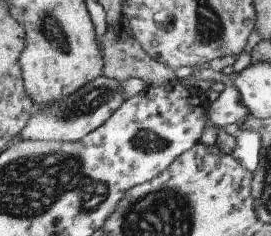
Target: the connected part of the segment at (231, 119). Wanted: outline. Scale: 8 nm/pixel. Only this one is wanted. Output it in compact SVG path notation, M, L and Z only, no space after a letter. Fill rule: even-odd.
M226 85L219 92L219 96L212 103L209 112L212 113L213 122L217 126L221 126L221 128L231 126L231 124L240 126L251 115L251 110L247 108L247 105L243 101L241 92L239 92L237 86L232 85Z

